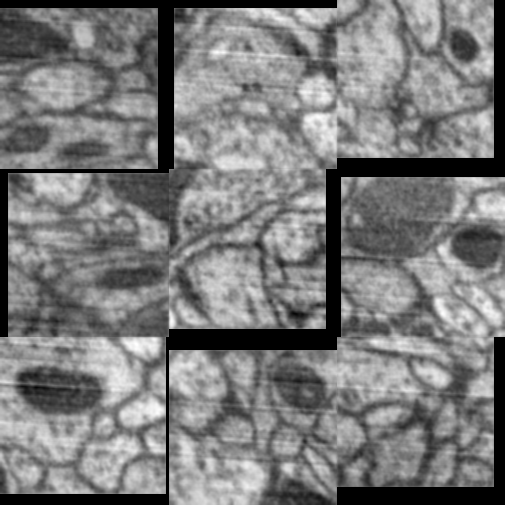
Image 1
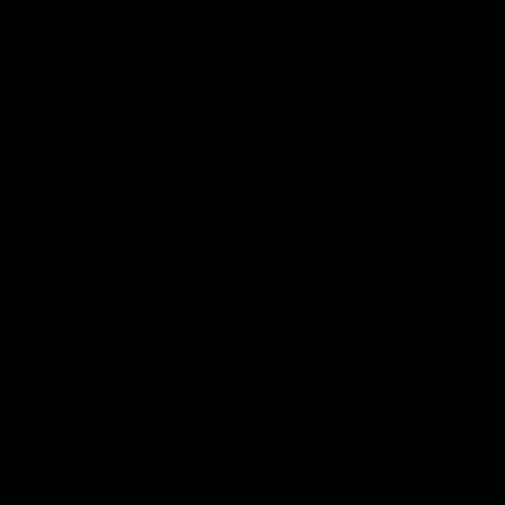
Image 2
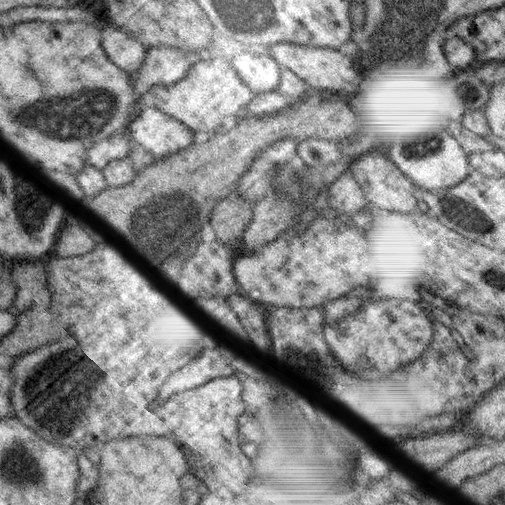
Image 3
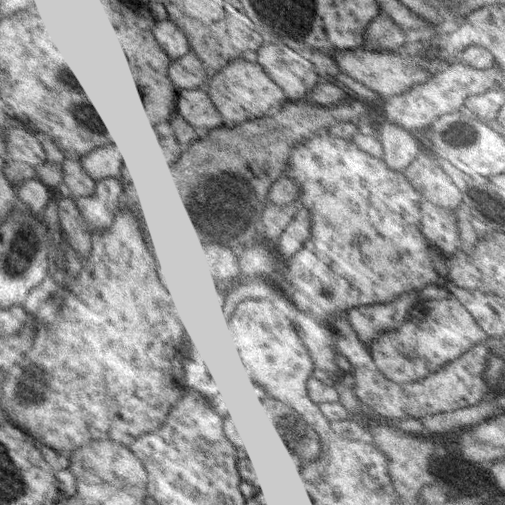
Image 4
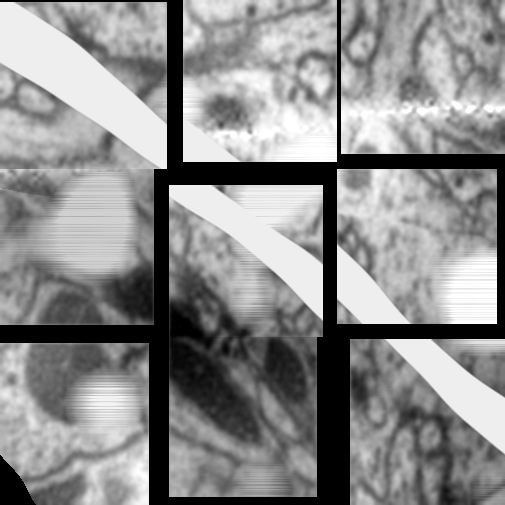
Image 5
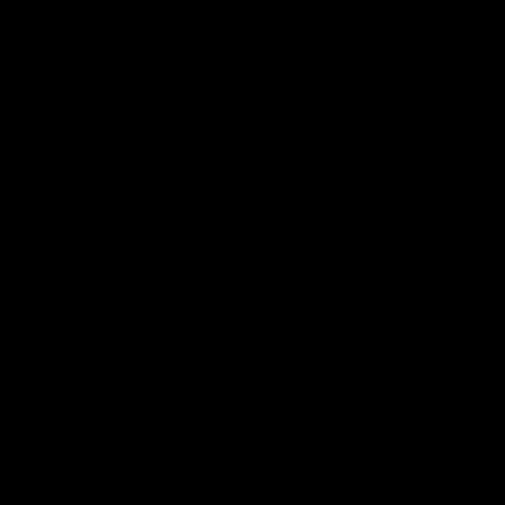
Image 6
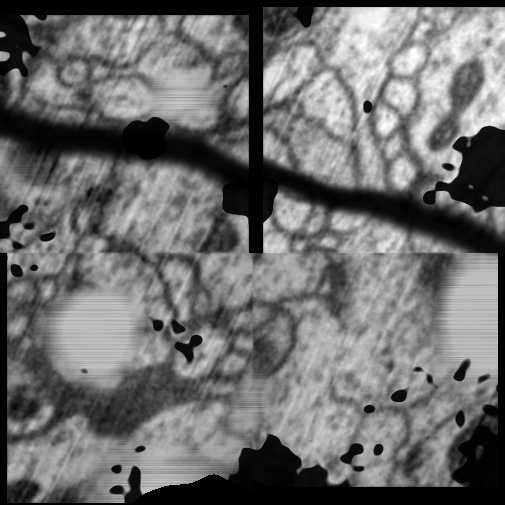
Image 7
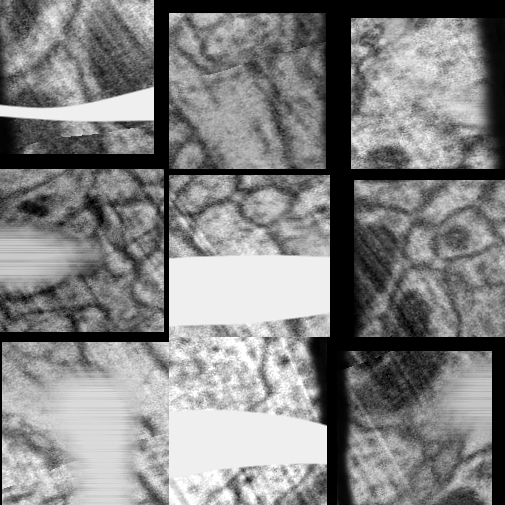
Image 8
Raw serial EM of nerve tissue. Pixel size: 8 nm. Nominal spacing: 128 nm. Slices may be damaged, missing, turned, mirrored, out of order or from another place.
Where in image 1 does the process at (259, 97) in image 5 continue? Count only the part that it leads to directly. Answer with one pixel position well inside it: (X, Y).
(191, 388)

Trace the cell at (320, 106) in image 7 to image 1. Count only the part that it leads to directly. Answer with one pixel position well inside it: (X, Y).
(355, 379)

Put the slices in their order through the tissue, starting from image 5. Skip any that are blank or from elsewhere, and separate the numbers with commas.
5, 8, 1, 3, 4, 7

